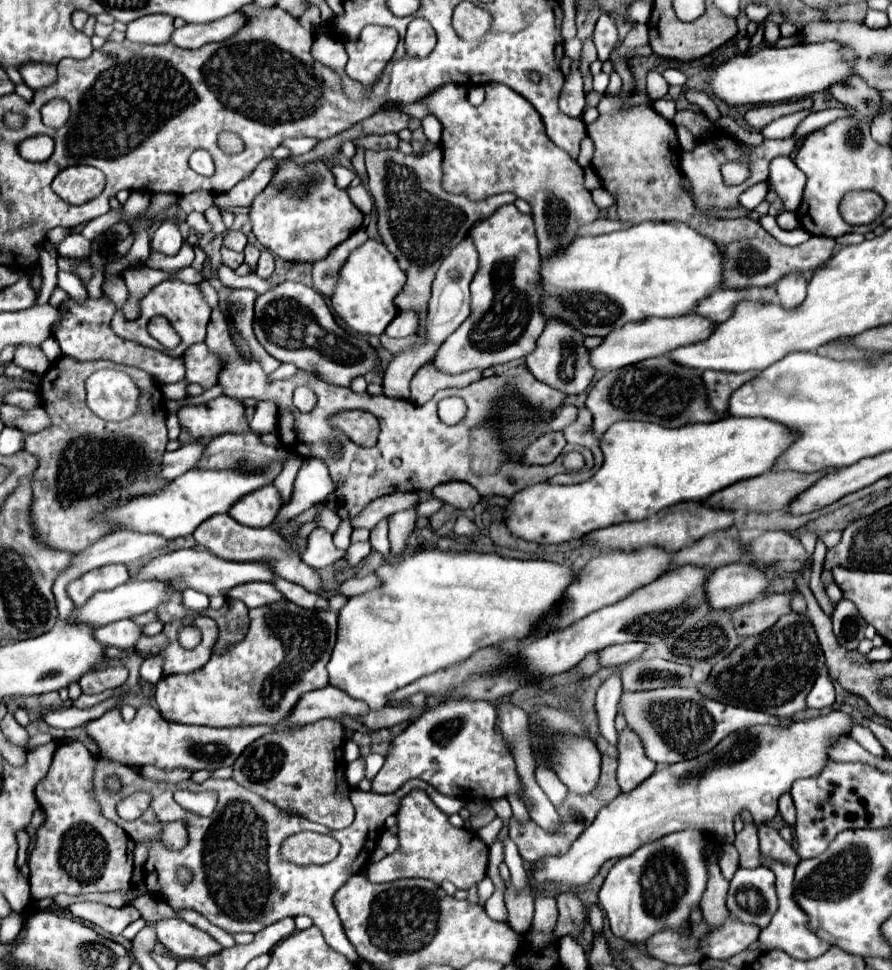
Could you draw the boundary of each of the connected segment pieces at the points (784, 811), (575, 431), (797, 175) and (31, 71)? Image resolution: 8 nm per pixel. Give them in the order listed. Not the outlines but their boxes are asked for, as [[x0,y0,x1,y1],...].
[[780,794,796,826],[564,408,598,446],[770,156,806,212],[18,62,56,88]]

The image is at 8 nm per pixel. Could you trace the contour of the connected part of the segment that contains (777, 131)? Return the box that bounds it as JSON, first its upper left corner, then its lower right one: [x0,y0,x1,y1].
[762,110,810,138]

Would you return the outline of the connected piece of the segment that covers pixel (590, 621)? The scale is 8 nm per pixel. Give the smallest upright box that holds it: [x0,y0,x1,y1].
[522,564,712,672]

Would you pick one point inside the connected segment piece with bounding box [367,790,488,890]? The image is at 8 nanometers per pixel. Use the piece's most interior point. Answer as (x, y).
(430, 847)

